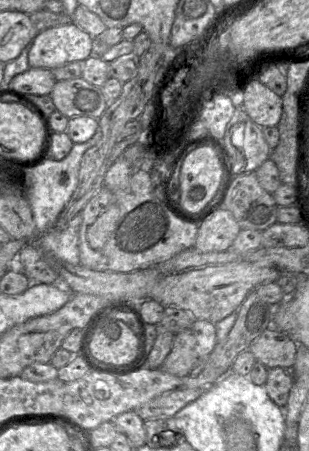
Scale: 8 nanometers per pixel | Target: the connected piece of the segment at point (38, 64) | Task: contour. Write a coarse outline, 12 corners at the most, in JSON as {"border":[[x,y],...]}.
{"border":[[75,23],[39,32],[30,68],[85,61],[96,40]]}

